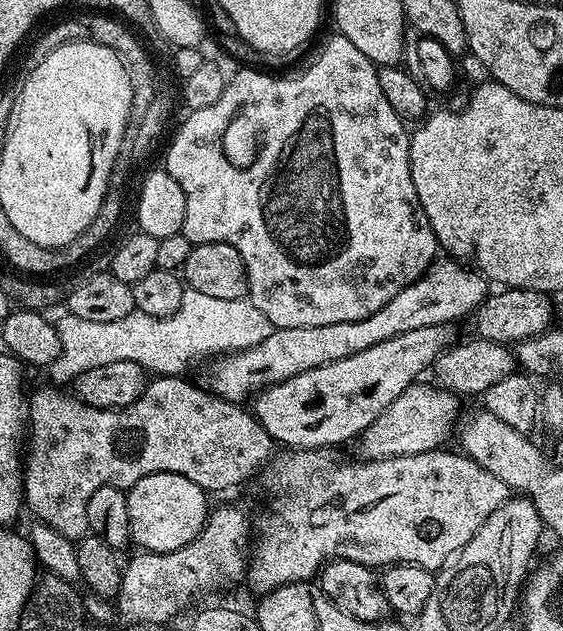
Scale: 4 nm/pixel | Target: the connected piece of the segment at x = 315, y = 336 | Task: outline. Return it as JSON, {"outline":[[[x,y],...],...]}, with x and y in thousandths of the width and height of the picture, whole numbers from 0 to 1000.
{"outline":[[[780,414],[766,420],[751,439],[709,461],[686,487],[677,487],[652,506],[575,513],[574,518],[490,520],[460,545],[384,564],[368,588],[366,615],[398,635],[430,640],[444,628],[446,632],[480,612],[506,605],[538,588],[648,556],[702,531],[778,512],[813,510],[815,504],[829,496],[838,498],[856,482],[867,469],[869,452],[863,441],[845,428],[808,414],[792,415]]]}

